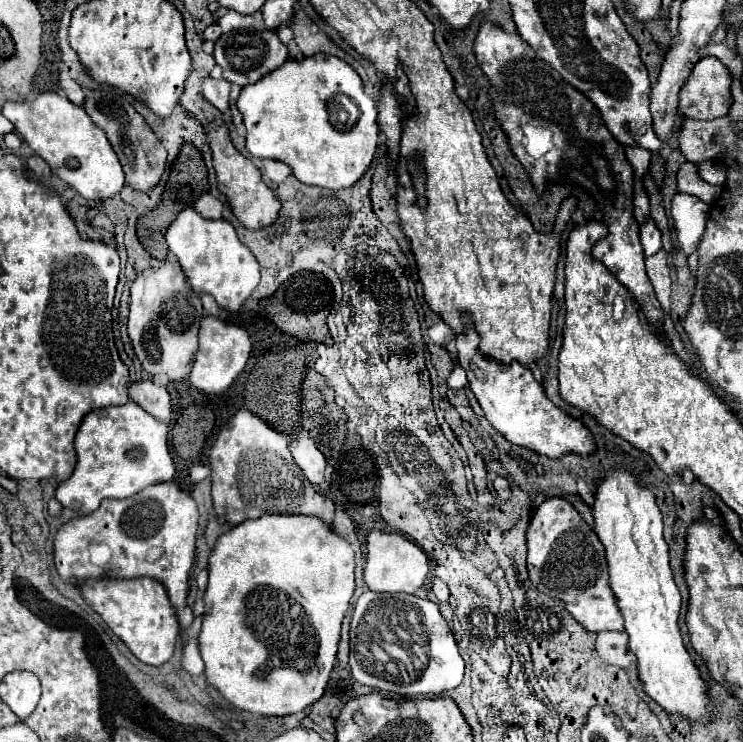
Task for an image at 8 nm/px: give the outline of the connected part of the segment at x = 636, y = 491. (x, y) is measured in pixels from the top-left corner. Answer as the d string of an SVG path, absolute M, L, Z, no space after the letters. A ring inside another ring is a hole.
M608 471L594 493L594 523L596 535L606 547L606 561L610 571L610 587L616 597L616 605L624 617L624 627L630 637L630 651L638 657L638 681L644 693L656 701L666 713L686 717L690 723L708 725L714 721L714 703L708 695L708 683L702 679L698 667L694 665L690 653L686 651L678 627L682 597L672 579L672 569L668 565L668 545L662 537L662 513L650 489L638 485L638 481L628 471Z

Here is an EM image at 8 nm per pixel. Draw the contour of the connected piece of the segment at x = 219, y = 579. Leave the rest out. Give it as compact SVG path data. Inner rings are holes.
M266 513L220 535L208 567L210 579L204 591L206 611L200 633L206 681L234 707L254 715L292 715L316 703L334 669L340 625L354 593L354 551L350 543L318 517Z

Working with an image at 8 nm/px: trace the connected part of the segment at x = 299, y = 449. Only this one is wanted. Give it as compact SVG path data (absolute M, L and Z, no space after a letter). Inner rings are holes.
M308 437L300 439L296 443L296 447L292 449L292 457L312 485L320 485L324 481L326 459L320 453L320 449L314 445L312 439L308 439Z

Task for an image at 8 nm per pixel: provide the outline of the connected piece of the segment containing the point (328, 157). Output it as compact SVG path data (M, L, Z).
M318 53L318 55L306 57L302 61L286 61L286 65L270 71L262 81L258 81L254 85L246 85L240 93L240 97L238 97L238 109L244 115L244 125L246 125L246 131L248 131L246 133L246 149L250 151L250 155L254 155L258 159L276 159L276 161L286 163L294 171L294 177L304 185L316 185L316 187L324 187L324 189L330 189L330 191L352 187L368 171L368 167L374 159L376 147L378 147L378 119L376 119L378 107L376 107L374 99L364 93L364 85L362 85L362 79L358 77L358 73L348 63L344 63L342 59L338 59L334 55Z

